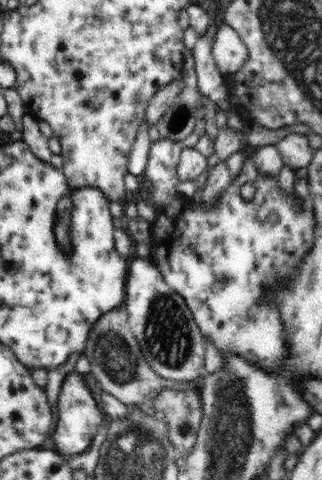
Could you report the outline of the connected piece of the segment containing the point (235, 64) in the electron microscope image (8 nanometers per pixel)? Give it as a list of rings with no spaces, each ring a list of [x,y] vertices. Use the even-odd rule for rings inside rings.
[[[222,21],[217,23],[216,36],[211,48],[216,68],[224,75],[240,70],[248,57],[248,49],[236,29]]]

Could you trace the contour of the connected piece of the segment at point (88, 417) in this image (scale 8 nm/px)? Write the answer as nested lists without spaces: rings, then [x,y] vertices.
[[[76,370],[68,374],[62,382],[60,395],[58,396],[58,414],[56,429],[50,439],[54,444],[51,447],[56,450],[62,458],[69,458],[72,455],[84,453],[91,445],[92,439],[102,428],[104,414],[98,408],[96,400],[83,380],[82,374]]]

